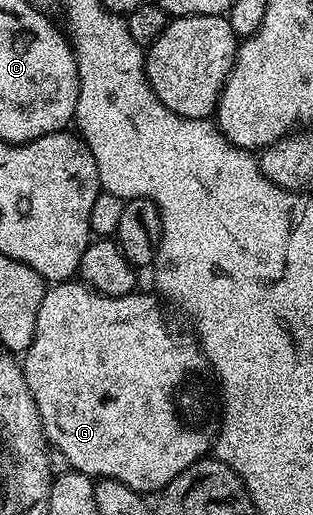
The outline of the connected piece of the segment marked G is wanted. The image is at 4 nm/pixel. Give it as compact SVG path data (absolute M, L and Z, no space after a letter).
M77 279L50 284L43 295L43 303L39 303L39 319L35 323L35 335L31 347L23 357L23 368L25 378L29 381L31 395L39 407L41 426L45 428L45 440L50 446L63 454L66 462L78 473L85 473L94 479L110 477L131 487L137 493L149 495L152 489L154 491L164 489L167 483L171 483L171 479L175 479L175 475L179 475L179 471L191 467L191 463L200 461L214 448L219 428L219 413L216 408L213 410L215 377L200 344L188 332L176 333L169 326L169 321L161 310L162 302L156 296L153 298L151 294L141 292L134 291L122 297L108 297L96 293L94 289Z

